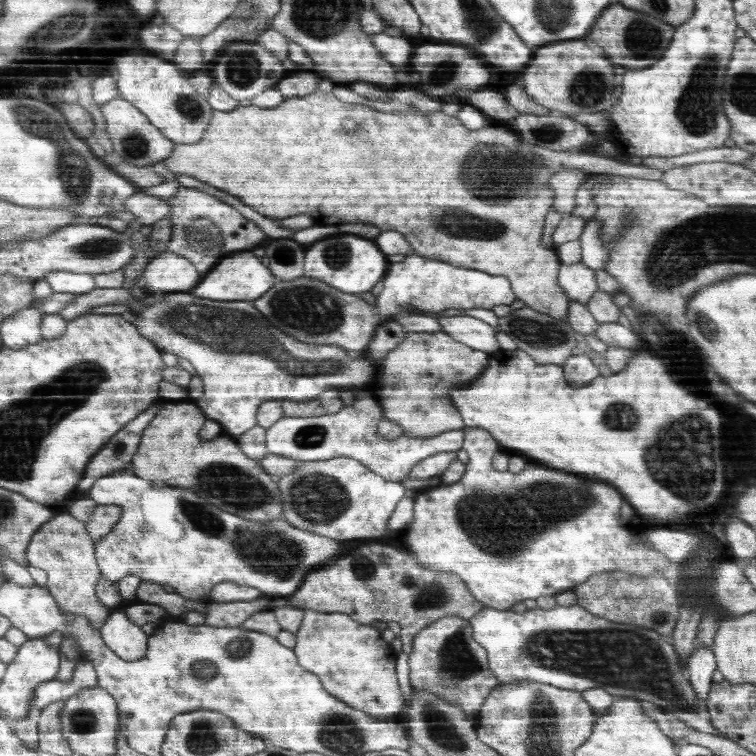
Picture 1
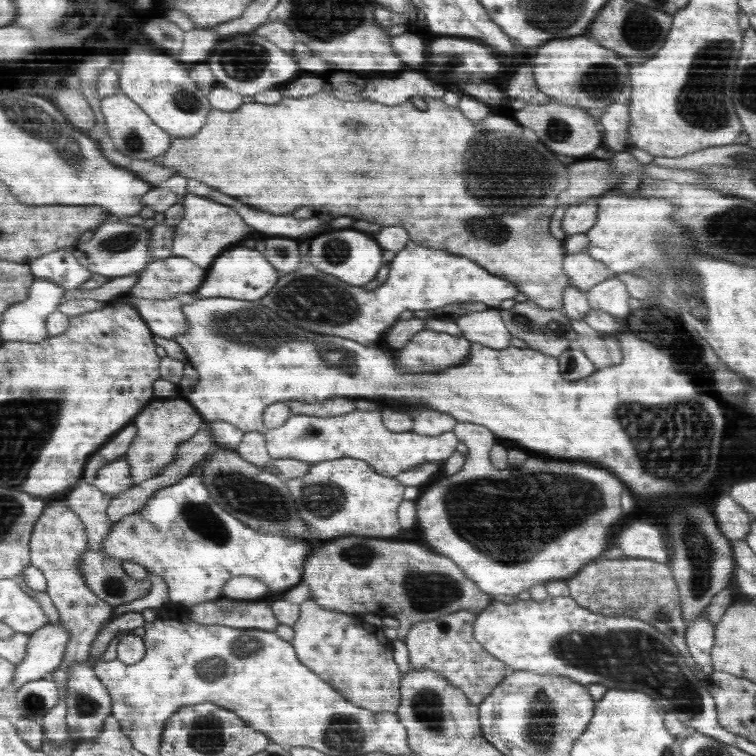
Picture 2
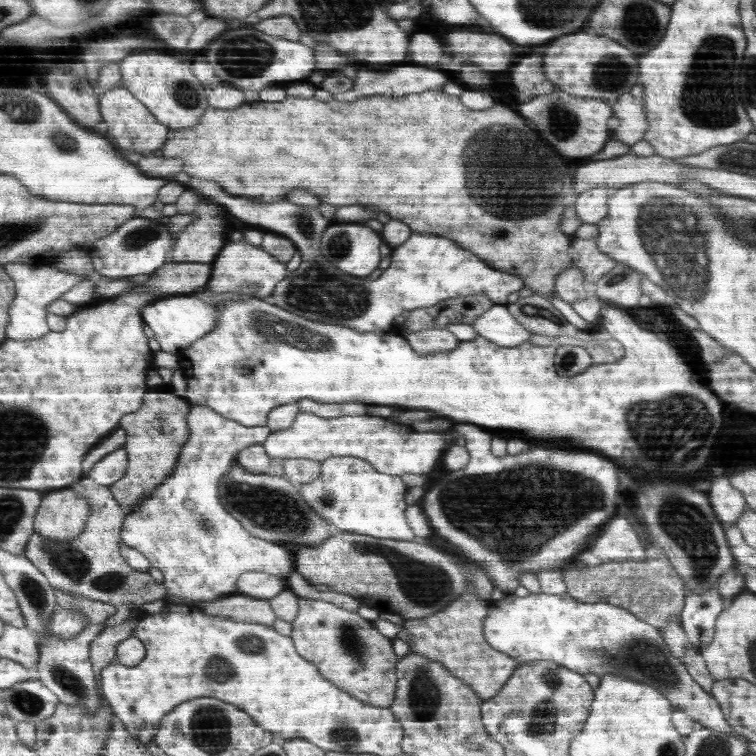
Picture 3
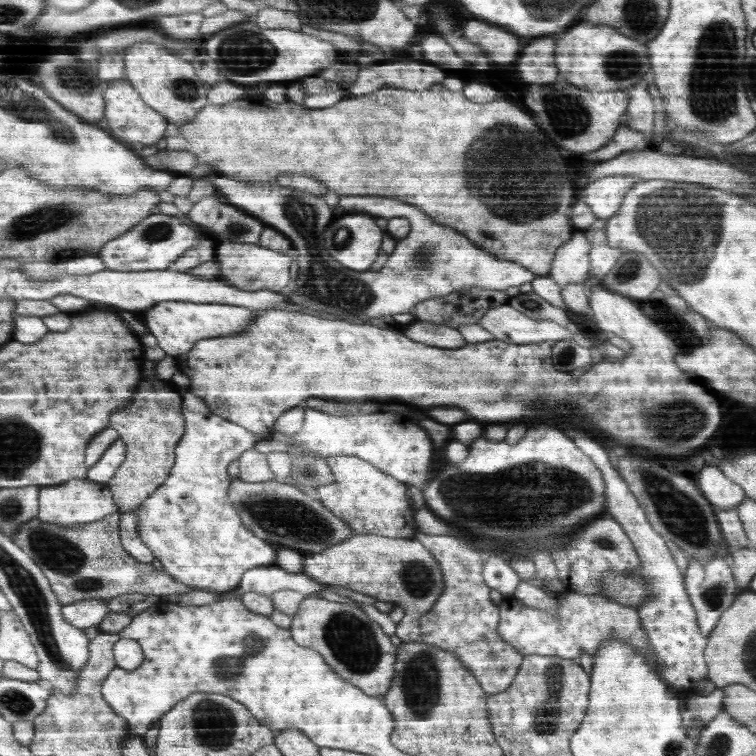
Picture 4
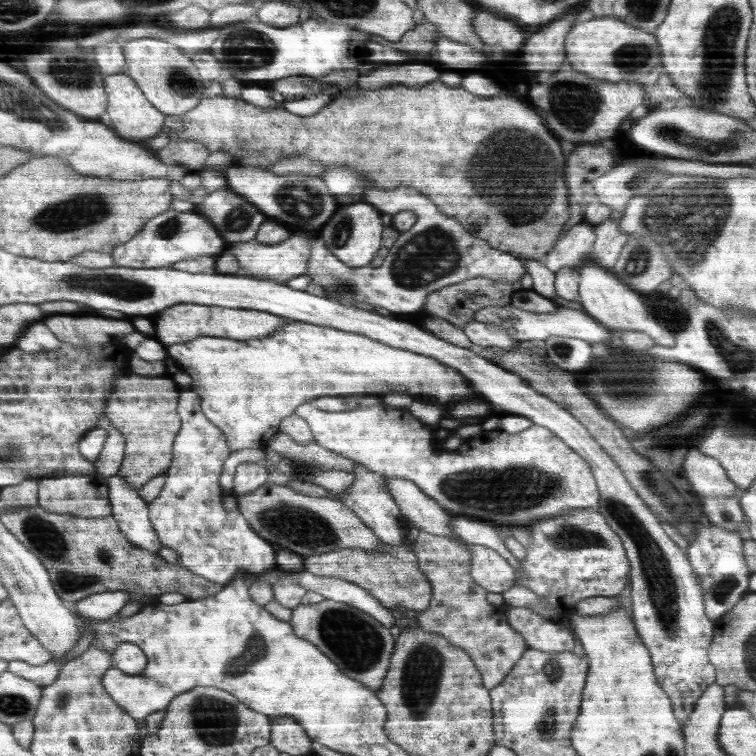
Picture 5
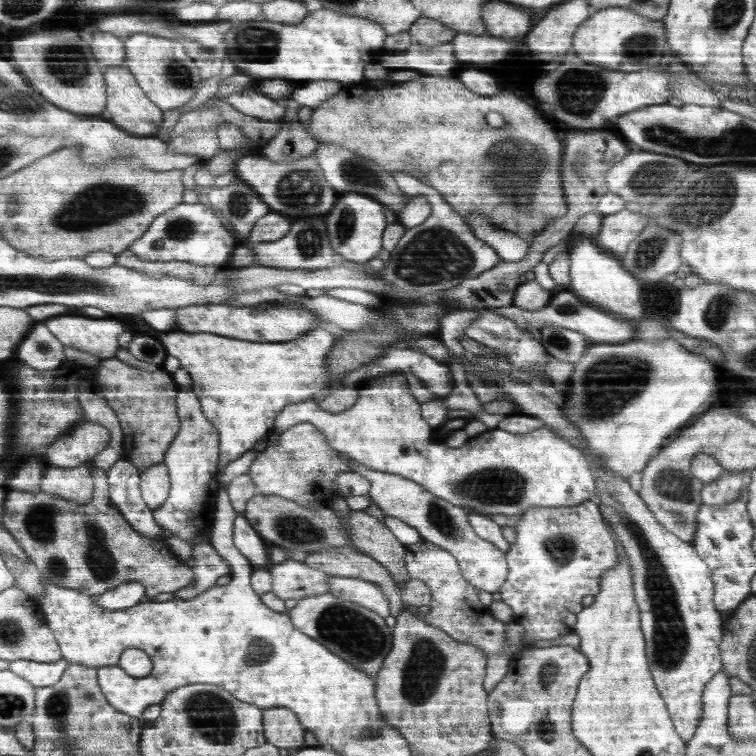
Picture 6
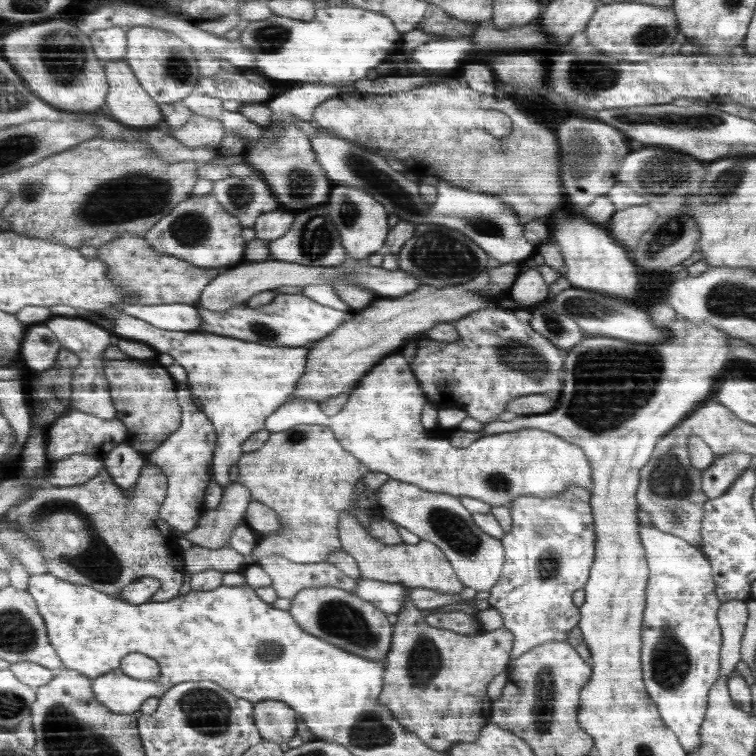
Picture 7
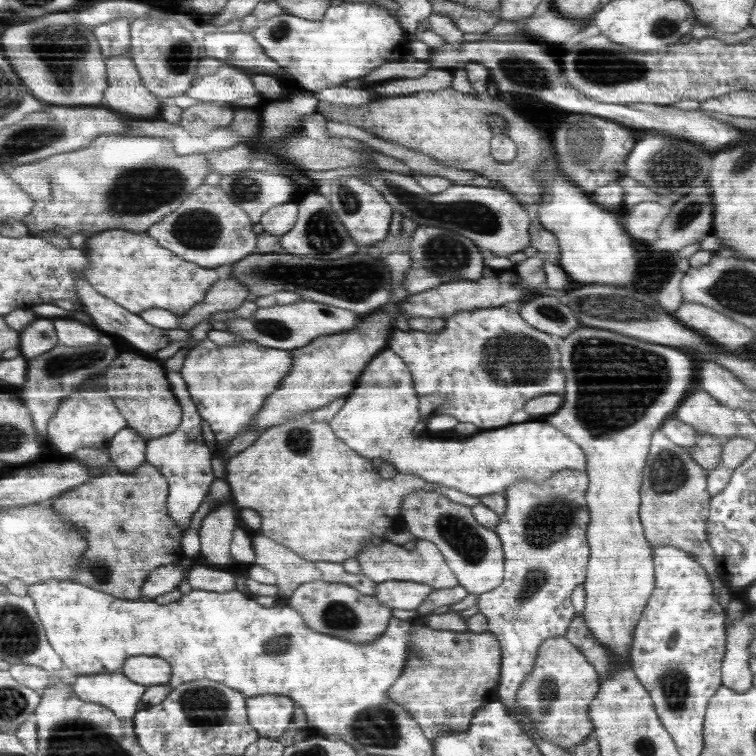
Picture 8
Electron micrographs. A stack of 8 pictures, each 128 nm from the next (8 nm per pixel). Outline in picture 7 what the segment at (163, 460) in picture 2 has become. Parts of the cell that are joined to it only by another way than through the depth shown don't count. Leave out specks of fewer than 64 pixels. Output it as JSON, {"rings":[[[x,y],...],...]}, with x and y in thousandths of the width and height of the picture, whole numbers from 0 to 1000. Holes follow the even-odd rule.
{"rings":[[[142,476],[136,484],[147,528],[156,542],[152,553],[161,557],[168,569],[168,586],[172,586],[190,604],[209,593],[238,561],[238,538],[233,532],[233,508],[212,481],[193,484],[183,476]]]}

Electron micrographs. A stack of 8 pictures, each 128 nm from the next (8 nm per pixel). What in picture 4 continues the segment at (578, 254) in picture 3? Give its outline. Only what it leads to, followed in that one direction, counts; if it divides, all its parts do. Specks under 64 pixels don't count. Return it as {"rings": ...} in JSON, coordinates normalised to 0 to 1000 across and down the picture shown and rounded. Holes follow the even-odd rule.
{"rings":[[[796,304],[772,306],[772,311],[779,317],[779,362],[780,365],[796,370],[820,343],[824,336],[820,328],[810,328],[803,320],[803,312]]]}

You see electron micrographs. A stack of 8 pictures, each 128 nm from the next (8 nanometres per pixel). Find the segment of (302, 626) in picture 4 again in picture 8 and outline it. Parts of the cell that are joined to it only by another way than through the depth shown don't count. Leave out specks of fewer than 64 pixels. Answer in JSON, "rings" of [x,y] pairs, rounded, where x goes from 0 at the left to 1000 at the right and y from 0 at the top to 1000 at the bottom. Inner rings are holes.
{"rings":[[[414,767],[398,772],[381,791],[403,823],[417,835],[442,840],[470,851],[488,851],[504,841],[515,828],[520,807],[495,788],[479,786],[458,771]]]}

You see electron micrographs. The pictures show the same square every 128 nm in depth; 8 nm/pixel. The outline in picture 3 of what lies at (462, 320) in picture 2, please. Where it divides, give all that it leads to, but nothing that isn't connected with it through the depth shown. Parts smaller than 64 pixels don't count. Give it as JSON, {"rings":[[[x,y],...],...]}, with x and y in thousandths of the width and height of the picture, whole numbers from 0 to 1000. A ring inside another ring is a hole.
{"rings":[[[652,402],[627,423],[624,431],[632,439],[632,444],[665,459],[696,454],[705,443],[679,421],[669,402]]]}

